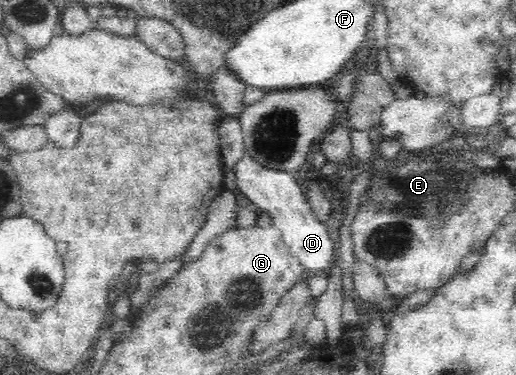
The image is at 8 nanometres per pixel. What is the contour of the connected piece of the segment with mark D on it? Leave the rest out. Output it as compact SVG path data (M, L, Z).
M247 153L236 164L234 172L237 178L237 192L246 195L251 203L270 214L272 226L282 234L282 242L306 272L330 271L336 262L333 227L317 220L312 207L306 203L293 173L265 168Z

